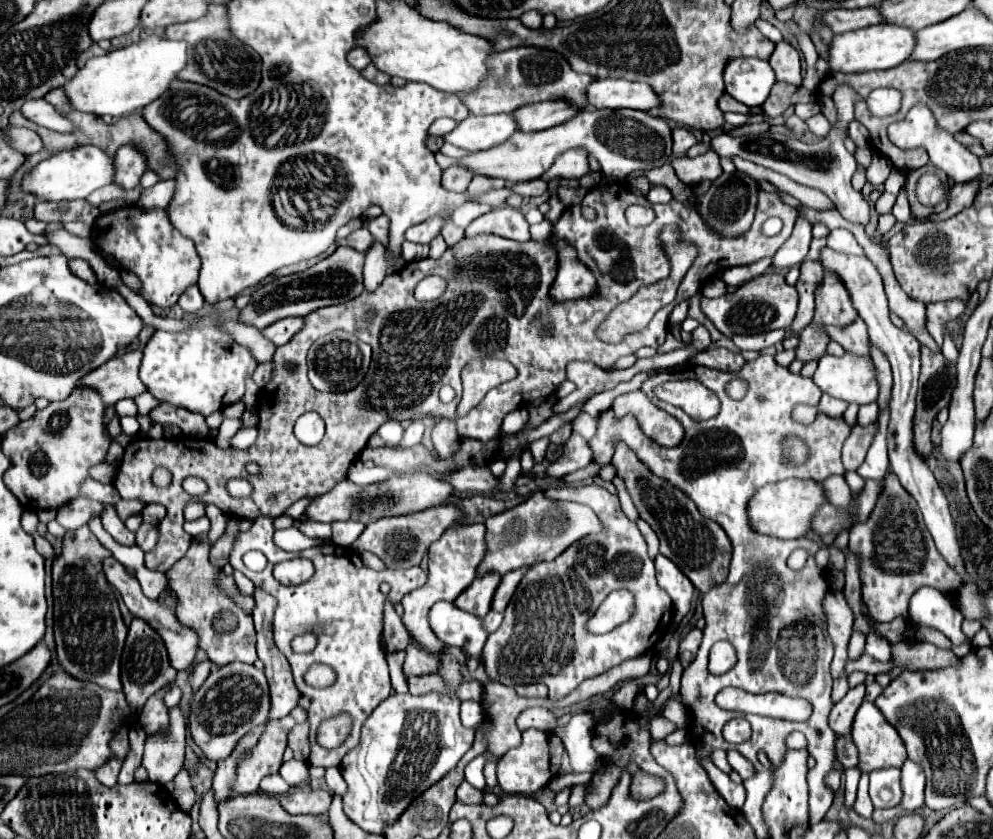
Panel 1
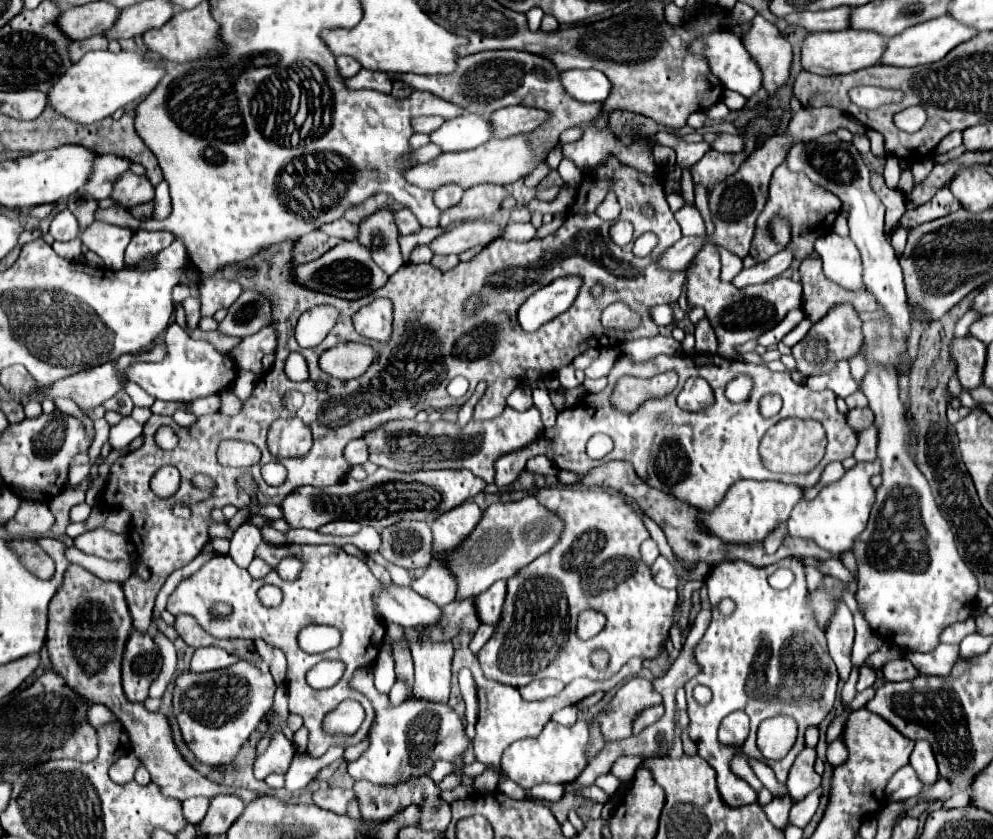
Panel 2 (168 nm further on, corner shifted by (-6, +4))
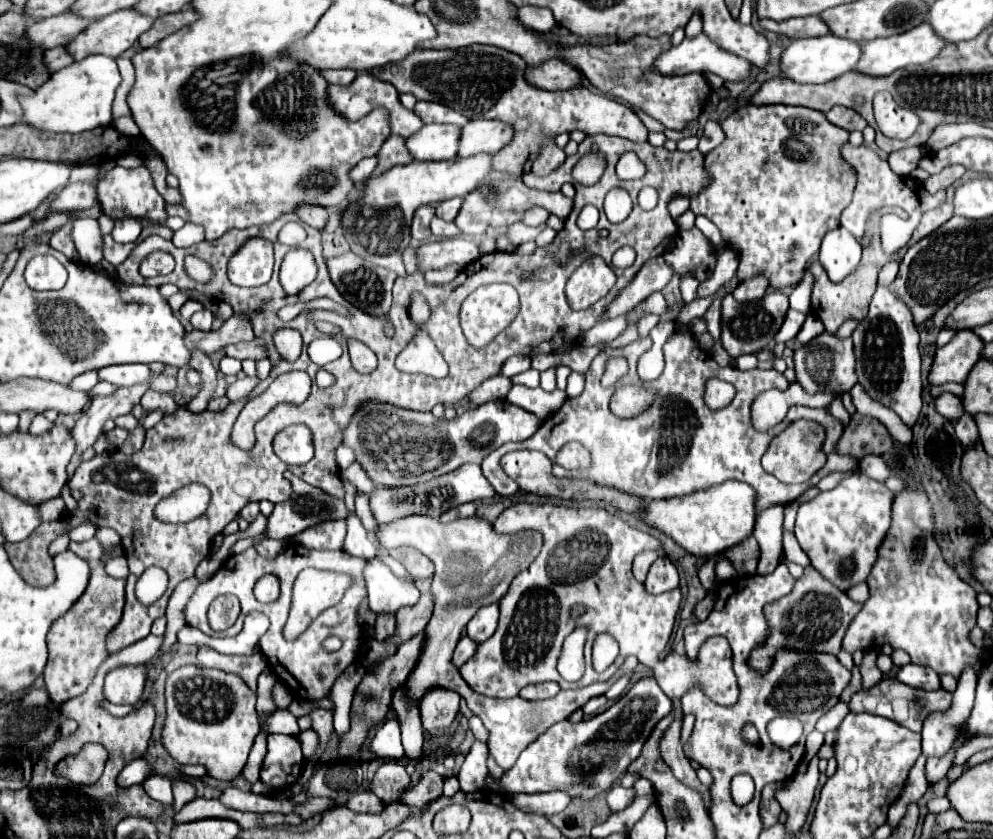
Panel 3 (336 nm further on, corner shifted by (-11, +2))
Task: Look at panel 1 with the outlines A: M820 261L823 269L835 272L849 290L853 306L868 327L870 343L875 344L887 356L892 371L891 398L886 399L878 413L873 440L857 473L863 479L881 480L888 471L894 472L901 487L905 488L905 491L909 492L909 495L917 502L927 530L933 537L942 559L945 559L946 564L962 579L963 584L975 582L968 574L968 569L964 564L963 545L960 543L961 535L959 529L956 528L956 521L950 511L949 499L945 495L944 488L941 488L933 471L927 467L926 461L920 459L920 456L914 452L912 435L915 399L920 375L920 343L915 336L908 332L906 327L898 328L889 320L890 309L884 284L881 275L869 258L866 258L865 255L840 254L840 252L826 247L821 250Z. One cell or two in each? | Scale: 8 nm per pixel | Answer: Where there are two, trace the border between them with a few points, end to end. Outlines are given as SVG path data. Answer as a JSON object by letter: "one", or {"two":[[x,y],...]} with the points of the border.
{"A":{"two":[[891,398],[891,410],[887,426],[887,456],[890,470]]}}

